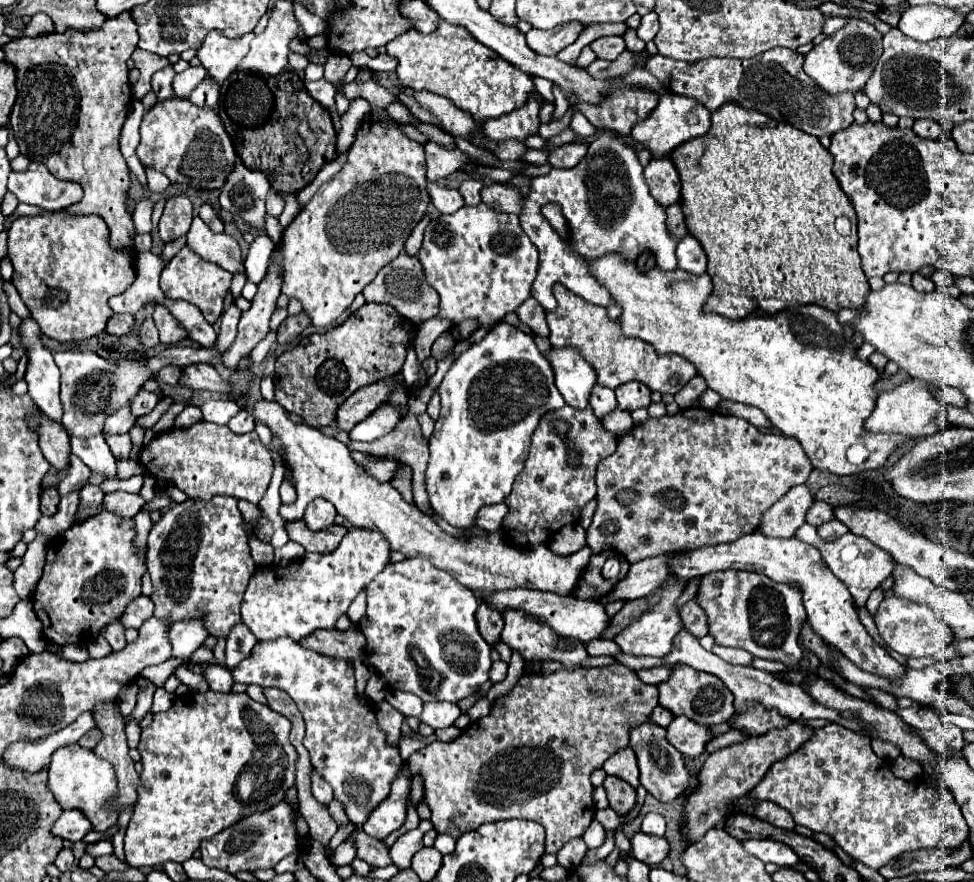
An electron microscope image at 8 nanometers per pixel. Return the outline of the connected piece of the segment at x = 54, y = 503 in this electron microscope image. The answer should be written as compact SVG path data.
M54 487L42 491L42 495L40 495L40 511L42 511L42 515L54 515L56 509L58 509L58 503L60 503L60 495L58 495L58 491Z

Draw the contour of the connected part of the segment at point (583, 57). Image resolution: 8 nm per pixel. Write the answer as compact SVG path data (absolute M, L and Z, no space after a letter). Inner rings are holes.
M589 45L585 46L574 66L585 69L588 65L590 65L594 60L597 59L595 52L591 49Z

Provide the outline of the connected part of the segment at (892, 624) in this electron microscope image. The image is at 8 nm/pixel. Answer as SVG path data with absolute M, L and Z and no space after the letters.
M898 597L884 599L878 607L874 621L878 631L884 633L884 641L892 643L892 651L904 657L932 657L954 639L952 629L942 619L938 619L930 607L916 605Z

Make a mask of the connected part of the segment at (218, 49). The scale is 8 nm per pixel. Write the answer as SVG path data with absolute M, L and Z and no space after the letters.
M212 31L198 47L198 59L202 61L202 67L208 75L212 75L216 81L224 81L248 53L252 39L254 33L230 39L224 37L220 31Z

